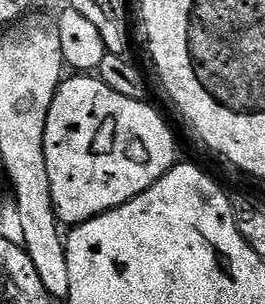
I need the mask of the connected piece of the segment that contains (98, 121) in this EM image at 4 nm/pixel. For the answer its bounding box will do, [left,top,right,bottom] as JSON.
[43,73,176,224]

